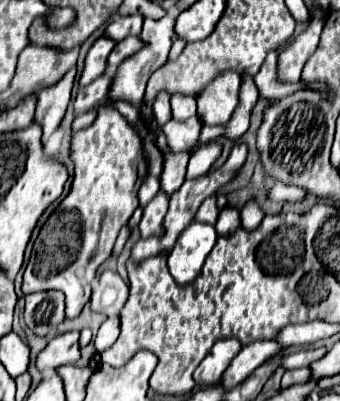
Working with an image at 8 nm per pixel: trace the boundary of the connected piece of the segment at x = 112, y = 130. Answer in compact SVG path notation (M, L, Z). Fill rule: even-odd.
M99 104L93 124L73 134L69 156L75 166L71 190L47 218L33 242L31 258L23 274L23 294L59 290L67 298L67 318L75 318L91 298L97 266L111 256L119 230L139 206L137 190L141 184L139 166L143 142L117 108Z

